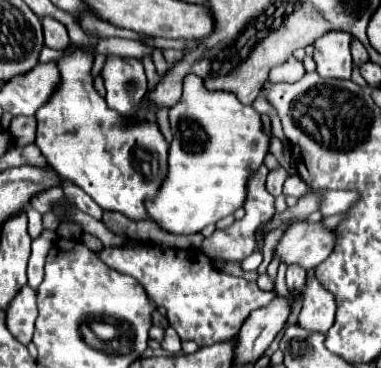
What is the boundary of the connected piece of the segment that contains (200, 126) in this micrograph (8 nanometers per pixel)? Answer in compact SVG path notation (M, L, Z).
M197 76L185 78L181 104L169 112L169 122L173 130L169 176L157 198L145 206L163 230L195 234L245 204L247 182L261 168L271 136L265 134L261 116L251 106L243 106L231 92L205 92Z

